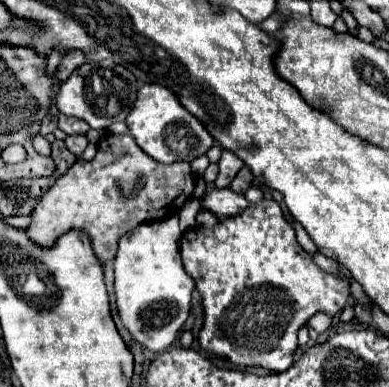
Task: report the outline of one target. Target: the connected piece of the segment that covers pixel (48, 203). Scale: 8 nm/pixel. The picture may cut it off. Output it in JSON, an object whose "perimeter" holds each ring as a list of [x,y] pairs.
{"perimeter":[[[107,134],[101,138],[97,156],[91,162],[77,160],[67,174],[57,178],[55,186],[47,190],[31,212],[31,224],[25,228],[25,234],[27,238],[33,238],[37,246],[55,246],[59,236],[67,230],[83,230],[89,234],[95,256],[105,266],[115,258],[117,238],[141,222],[179,212],[191,198],[195,180],[189,162],[161,164],[147,156],[131,134]]]}

